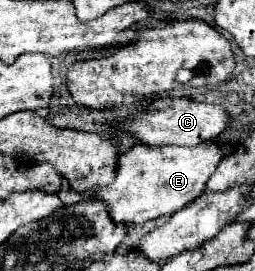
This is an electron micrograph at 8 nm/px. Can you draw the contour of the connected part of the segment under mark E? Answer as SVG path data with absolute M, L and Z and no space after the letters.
M206 141L198 147L132 145L120 153L114 181L86 195L104 201L116 225L140 225L162 215L172 215L194 201L194 197L200 197L222 157L224 153L216 141Z

